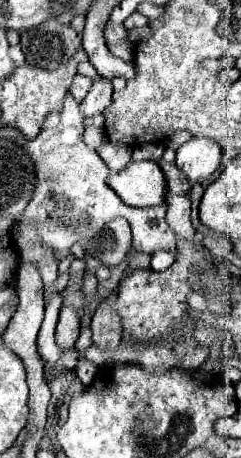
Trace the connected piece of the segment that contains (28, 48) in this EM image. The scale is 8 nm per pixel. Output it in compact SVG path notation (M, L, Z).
M48 18L40 26L22 32L22 52L26 62L36 68L58 68L66 64L78 48L82 48L82 34L68 24L60 24L56 18Z

